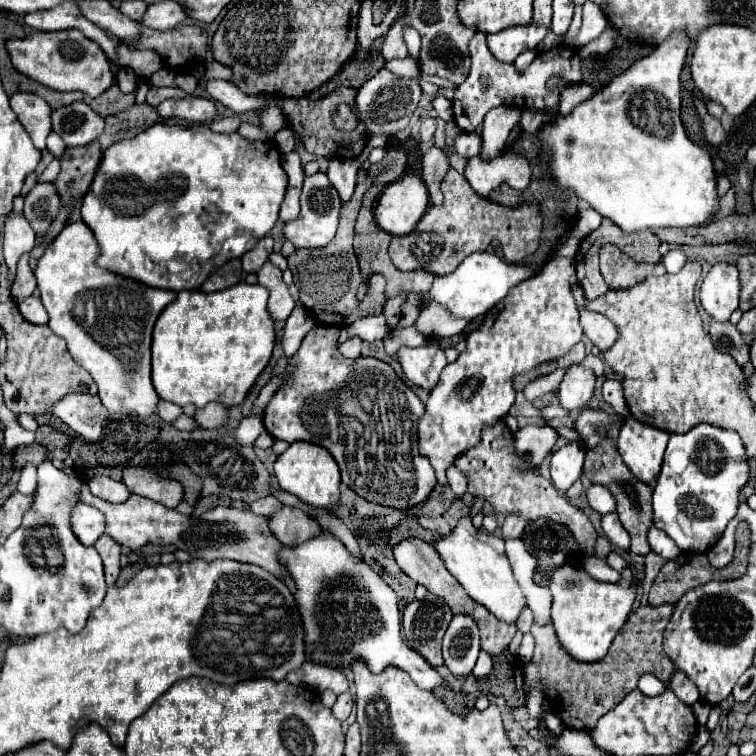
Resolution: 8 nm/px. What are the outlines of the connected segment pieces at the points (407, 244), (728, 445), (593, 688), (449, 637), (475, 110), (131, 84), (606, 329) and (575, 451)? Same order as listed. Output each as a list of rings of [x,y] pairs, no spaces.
[[[449,166],[443,182],[441,182],[441,192],[445,196],[445,202],[441,206],[429,206],[429,210],[423,214],[423,218],[419,220],[417,228],[407,234],[407,236],[395,236],[389,244],[389,258],[395,264],[397,270],[427,270],[431,274],[449,274],[457,268],[457,264],[467,258],[473,252],[485,252],[491,244],[491,240],[499,240],[505,260],[519,264],[523,262],[527,256],[531,256],[540,245],[540,235],[543,228],[543,219],[540,215],[539,204],[522,204],[519,208],[505,208],[499,206],[491,200],[483,200],[479,198],[473,188],[469,186],[469,182],[465,180],[463,174],[459,174],[457,170],[453,170],[453,166]]]
[[[697,424],[685,434],[671,434],[665,450],[661,474],[653,490],[653,522],[663,530],[683,552],[705,552],[723,534],[739,506],[739,490],[747,484],[749,462],[741,446],[741,438],[731,430],[721,430],[709,424]]]
[[[661,604],[657,608],[653,606],[639,606],[639,612],[633,612],[623,628],[623,632],[629,632],[635,636],[639,642],[625,642],[623,632],[617,634],[613,640],[613,646],[609,648],[609,654],[601,662],[577,662],[569,658],[557,644],[557,638],[553,634],[553,626],[539,626],[535,622],[530,632],[537,640],[535,656],[533,660],[524,665],[523,677],[529,687],[533,687],[537,682],[545,684],[545,696],[551,704],[551,708],[557,712],[561,722],[569,728],[577,730],[593,730],[597,720],[607,714],[611,708],[615,708],[631,690],[637,688],[637,680],[649,672],[655,674],[661,682],[669,682],[671,676],[675,674],[673,664],[669,658],[665,658],[663,652],[663,630],[665,622],[669,620],[669,614],[673,612],[671,604]]]
[[[467,614],[453,616],[443,636],[443,658],[455,676],[471,674],[481,652],[479,628]]]
[[[477,32],[471,42],[469,42],[469,54],[471,54],[471,72],[467,76],[467,80],[457,86],[455,90],[455,98],[453,98],[453,116],[455,116],[455,124],[463,130],[463,132],[473,132],[475,128],[479,128],[481,118],[497,106],[511,106],[521,109],[539,110],[539,112],[547,112],[551,116],[559,114],[559,94],[555,92],[547,92],[545,90],[545,82],[553,76],[559,74],[563,76],[567,82],[575,84],[581,82],[581,60],[577,56],[577,50],[565,44],[559,44],[553,50],[547,50],[545,54],[539,54],[525,70],[523,74],[519,74],[513,64],[505,64],[499,62],[487,42],[485,42],[485,34]]]
[[[123,66],[123,68],[119,70],[119,88],[121,88],[123,92],[133,92],[133,90],[137,88],[137,76],[135,76],[135,72],[133,72],[131,68],[127,68],[127,66]]]
[[[579,284],[573,286],[573,296],[575,296],[575,302],[577,302],[577,310],[579,310],[579,316],[581,316],[581,326],[583,326],[585,336],[601,352],[605,352],[617,340],[615,326],[603,314],[591,312],[591,310],[585,308],[585,294],[583,294],[583,290],[581,290]]]
[[[567,444],[553,452],[551,458],[551,482],[557,490],[569,490],[581,476],[585,448],[581,444]]]

